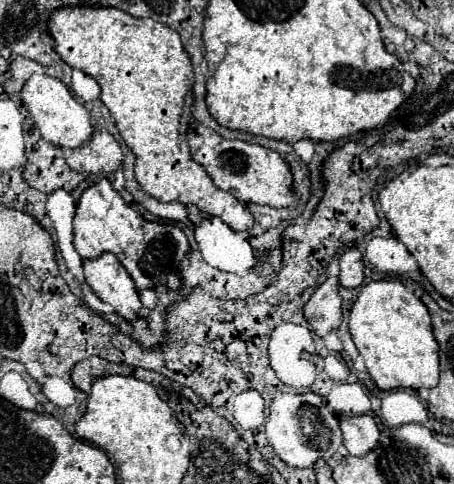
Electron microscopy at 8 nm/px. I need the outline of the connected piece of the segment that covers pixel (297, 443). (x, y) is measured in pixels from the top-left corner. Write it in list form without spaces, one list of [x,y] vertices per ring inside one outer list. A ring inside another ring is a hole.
[[[314,392],[278,394],[270,406],[264,432],[268,436],[268,442],[274,454],[288,466],[298,466],[298,468],[314,466],[318,458],[324,458],[324,460],[330,458],[336,452],[336,446],[342,442],[336,414],[330,412],[326,402]]]

